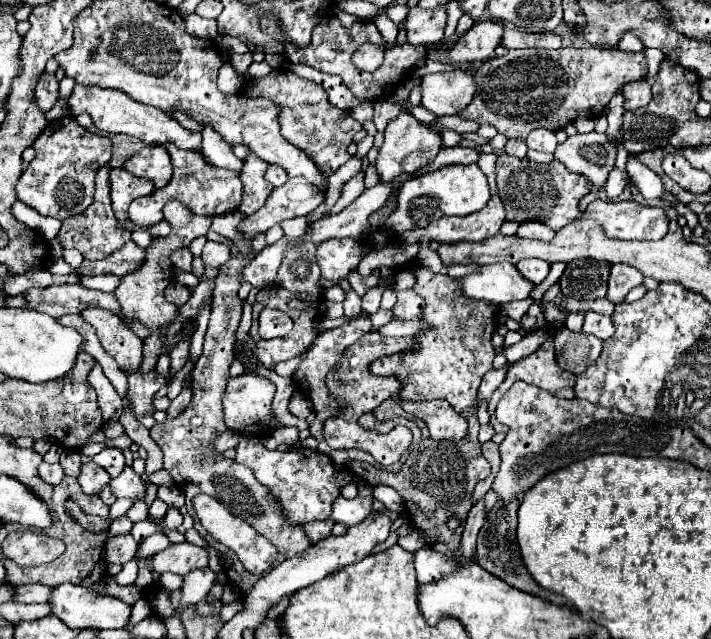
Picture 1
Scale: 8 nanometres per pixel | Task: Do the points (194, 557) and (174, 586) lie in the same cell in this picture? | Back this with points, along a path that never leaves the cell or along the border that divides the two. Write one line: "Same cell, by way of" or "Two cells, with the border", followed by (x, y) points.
Two cells, with the border (156, 577), (164, 574), (164, 572), (173, 572), (174, 574), (179, 574), (184, 577)

